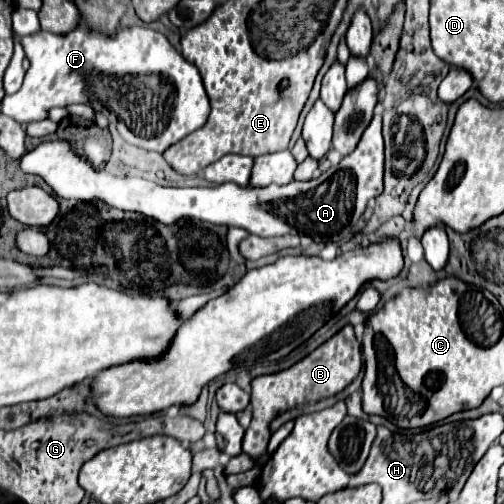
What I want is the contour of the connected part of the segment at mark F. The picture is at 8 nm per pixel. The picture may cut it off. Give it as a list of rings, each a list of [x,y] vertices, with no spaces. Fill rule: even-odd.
[[[81,21],[77,29],[73,29],[67,35],[39,31],[35,35],[21,37],[21,45],[23,45],[25,57],[31,61],[31,67],[25,73],[21,89],[1,99],[1,113],[7,117],[13,117],[17,123],[43,121],[51,107],[67,107],[71,103],[85,103],[85,105],[89,103],[93,105],[93,109],[109,117],[109,121],[119,125],[119,135],[125,141],[143,149],[163,153],[173,143],[201,129],[209,117],[209,99],[203,89],[203,81],[197,67],[185,61],[183,55],[161,33],[153,29],[125,27],[125,29],[119,29],[115,35],[101,35],[101,33],[91,33]],[[139,89],[147,89],[147,91],[155,89],[153,91],[155,101],[153,101],[153,95],[149,93],[151,109],[145,109],[143,103],[139,103],[143,101],[139,99],[141,97]]]

